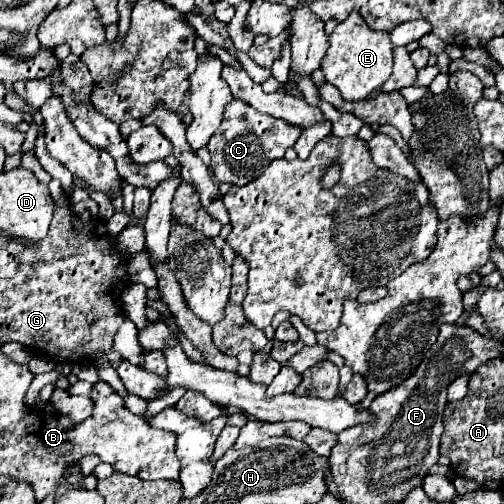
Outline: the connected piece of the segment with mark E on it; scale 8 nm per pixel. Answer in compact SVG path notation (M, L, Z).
M352 12L328 36L330 48L322 60L322 72L328 84L336 86L346 102L364 100L372 90L380 88L392 74L392 42L388 32L370 30L358 12Z

